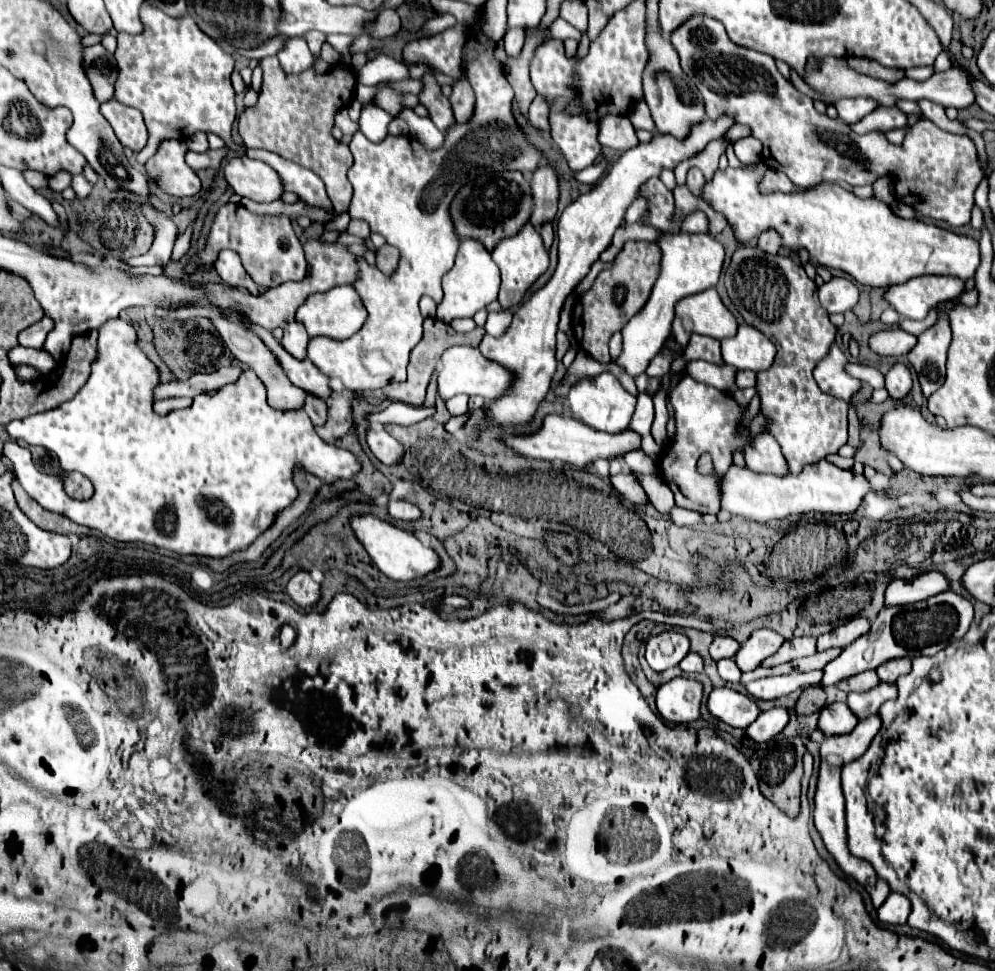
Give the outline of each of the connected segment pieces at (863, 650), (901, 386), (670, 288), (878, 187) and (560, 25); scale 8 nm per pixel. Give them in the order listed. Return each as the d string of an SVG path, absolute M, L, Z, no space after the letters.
M943 591L939 595L933 595L925 601L903 605L903 607L885 607L877 621L873 623L871 631L855 639L849 647L841 651L841 655L827 663L823 669L821 687L833 687L841 679L853 677L863 671L875 671L885 661L897 659L897 657L919 657L925 647L925 655L937 655L941 649L945 649L951 641L961 639L969 625L973 621L973 605L965 599L955 595L953 591Z
M893 365L885 375L885 389L893 401L901 401L911 391L911 373L905 365Z
M665 233L665 237L659 241L659 247L663 251L663 267L661 267L661 277L657 279L653 293L647 301L647 305L623 327L623 351L617 357L617 365L631 377L637 377L645 373L649 367L651 359L661 351L665 339L671 333L671 323L675 317L675 305L677 301L701 293L709 287L715 287L721 269L723 269L723 259L725 259L725 249L723 245L709 237L707 233Z
M887 177L877 179L877 181L873 183L873 189L875 189L875 197L877 197L877 199L881 197L881 201L885 201L885 203L889 203L889 205L895 201L895 191L893 191L891 179L887 179Z
M557 17L547 29L545 29L547 33L549 33L549 37L551 39L567 39L567 37L573 37L573 39L581 39L581 31L577 31L573 25L569 25L565 19L561 19L561 17Z

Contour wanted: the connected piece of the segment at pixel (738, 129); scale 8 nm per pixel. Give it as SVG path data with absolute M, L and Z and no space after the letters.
M735 124L725 133L724 138L735 141L741 137L747 137L749 135L751 135L749 127Z

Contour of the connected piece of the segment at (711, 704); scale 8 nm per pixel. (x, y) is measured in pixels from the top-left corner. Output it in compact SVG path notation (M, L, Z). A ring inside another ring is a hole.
M715 687L707 699L707 709L715 719L739 729L747 729L761 713L755 699L729 687Z

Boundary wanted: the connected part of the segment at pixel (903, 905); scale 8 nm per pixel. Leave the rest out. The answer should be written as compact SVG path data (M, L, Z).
M891 893L887 901L877 909L879 921L887 925L905 925L911 913L911 903L901 893Z

